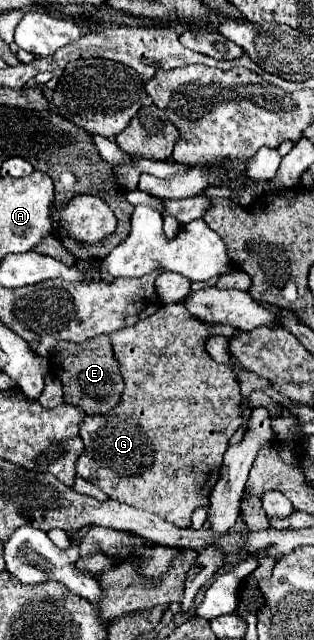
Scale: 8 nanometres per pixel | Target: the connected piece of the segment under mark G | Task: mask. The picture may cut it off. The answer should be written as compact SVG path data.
M182 302L166 304L142 322L108 334L124 378L124 390L114 410L98 416L86 414L82 418L80 438L84 442L84 452L76 460L78 476L100 486L112 500L150 510L178 528L188 528L192 512L208 504L210 492L218 480L224 456L224 432L230 432L230 420L242 416L244 402L252 408L270 402L264 392L252 392L248 398L242 396L234 372L214 362L206 352L206 340L210 336L232 338L234 334L238 334L238 330L232 326L218 324L210 328L198 322L188 314Z

